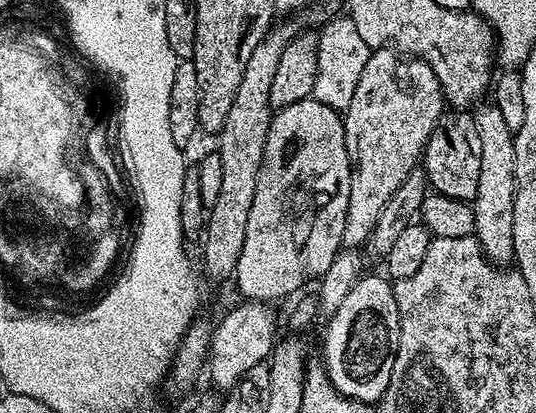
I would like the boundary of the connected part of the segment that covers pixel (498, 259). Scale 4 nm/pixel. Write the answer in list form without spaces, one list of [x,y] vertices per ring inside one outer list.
[[[482,103],[473,110],[476,131],[480,134],[480,187],[474,198],[474,232],[482,253],[491,265],[509,266],[514,261],[514,172],[516,171],[515,130],[504,123],[504,115],[493,103]]]

